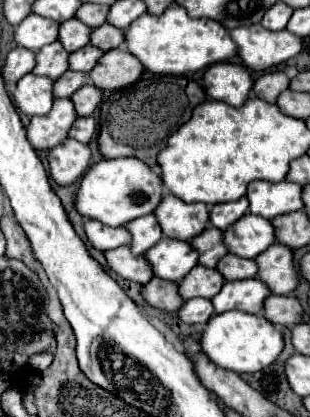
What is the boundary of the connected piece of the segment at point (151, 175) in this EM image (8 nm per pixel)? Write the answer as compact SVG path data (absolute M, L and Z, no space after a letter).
M115 158L93 164L81 180L75 208L79 214L101 220L107 226L125 226L131 220L155 212L163 200L163 180L158 166L150 167L137 158Z

